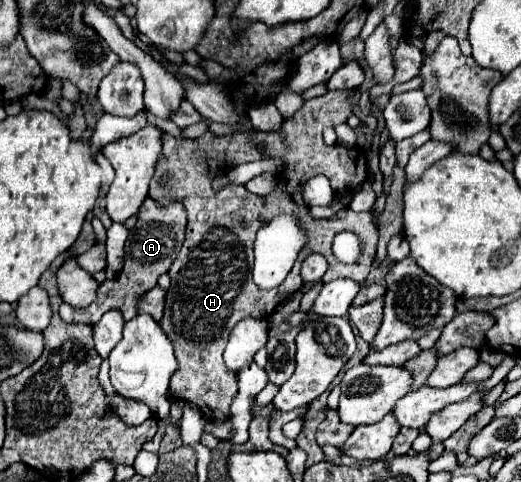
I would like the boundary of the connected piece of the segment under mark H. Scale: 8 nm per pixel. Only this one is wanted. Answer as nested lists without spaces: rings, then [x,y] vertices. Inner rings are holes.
[[[334,90],[308,100],[292,118],[284,120],[280,132],[248,130],[224,136],[206,132],[194,140],[174,138],[170,134],[162,136],[164,152],[162,160],[158,160],[154,180],[149,184],[148,196],[154,198],[160,206],[167,206],[170,200],[182,200],[188,212],[186,240],[168,272],[172,286],[166,292],[166,308],[160,322],[166,336],[174,342],[174,354],[178,360],[178,370],[170,378],[170,394],[174,398],[198,404],[204,416],[228,416],[230,404],[238,394],[236,376],[228,372],[222,356],[230,330],[246,316],[266,316],[268,308],[274,312],[274,308],[280,304],[280,298],[276,296],[298,290],[303,283],[301,264],[308,254],[320,252],[326,256],[326,282],[338,276],[350,276],[358,282],[364,282],[372,268],[378,228],[370,212],[342,208],[342,212],[330,220],[314,220],[308,209],[300,212],[302,184],[312,176],[326,174],[334,192],[338,194],[354,192],[368,178],[366,156],[358,146],[348,150],[344,146],[326,146],[322,140],[322,130],[326,126],[334,128],[348,120],[352,108],[346,96],[346,90]],[[262,158],[282,158],[284,162],[274,192],[268,196],[258,196],[246,190],[242,184],[224,184],[222,190],[214,192],[212,184],[216,178],[224,176],[242,162]],[[280,214],[297,215],[300,218],[306,232],[306,244],[286,280],[276,290],[260,290],[252,280],[248,280],[252,272],[252,244],[258,228]],[[340,230],[358,232],[366,240],[366,248],[362,248],[362,256],[354,268],[338,262],[332,251],[334,236]]]

